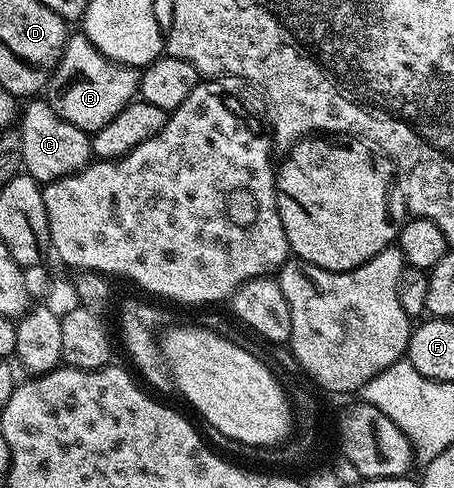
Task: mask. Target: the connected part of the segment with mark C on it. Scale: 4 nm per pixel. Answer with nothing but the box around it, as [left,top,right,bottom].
[19,100,91,184]

